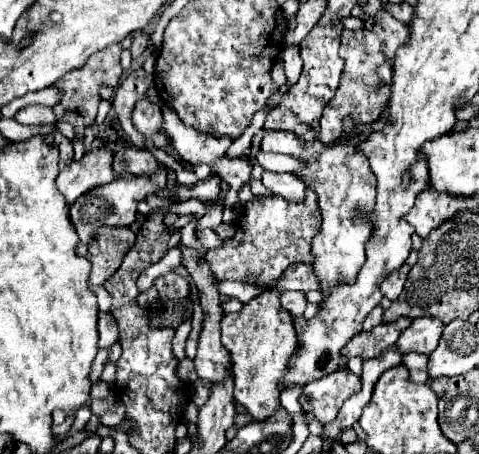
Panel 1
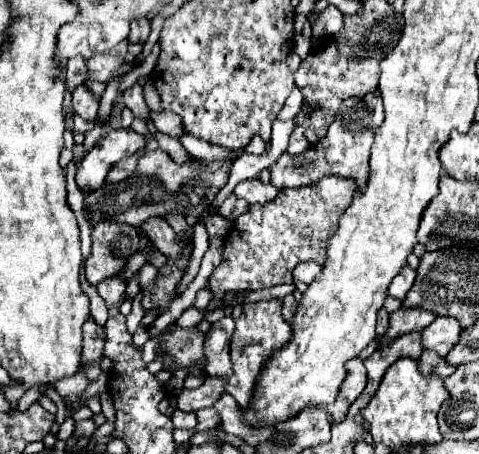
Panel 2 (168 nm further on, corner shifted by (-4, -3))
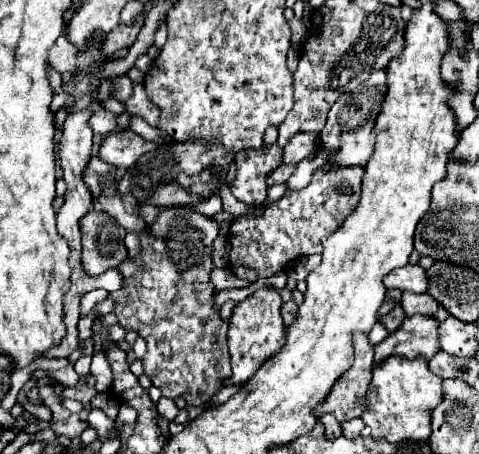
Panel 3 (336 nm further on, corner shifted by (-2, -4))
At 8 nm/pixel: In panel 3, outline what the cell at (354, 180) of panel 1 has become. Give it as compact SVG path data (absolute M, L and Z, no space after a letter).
M374 72L364 84L352 92L344 92L328 112L328 122L320 132L322 148L328 152L326 164L330 166L364 166L374 152L372 124L380 114L380 104L384 100L386 72Z

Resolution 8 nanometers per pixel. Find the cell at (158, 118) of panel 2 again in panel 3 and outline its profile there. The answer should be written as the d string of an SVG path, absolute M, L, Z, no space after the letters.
M134 84L134 94L126 104L128 114L132 116L142 116L148 124L156 126L160 120L160 108L156 108L156 104L152 104L152 100L146 96L146 90L142 84Z

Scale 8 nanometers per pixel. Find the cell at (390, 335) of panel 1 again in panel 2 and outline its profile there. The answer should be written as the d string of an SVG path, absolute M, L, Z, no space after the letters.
M400 307L398 311L390 313L390 329L388 333L382 337L382 345L388 339L396 339L396 335L404 335L416 329L424 329L428 327L438 315L434 315L432 311L422 311L420 307Z

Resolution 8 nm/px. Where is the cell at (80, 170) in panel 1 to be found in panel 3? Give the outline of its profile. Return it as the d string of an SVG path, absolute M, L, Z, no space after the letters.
M116 130L100 144L98 158L118 166L120 170L126 170L142 154L152 152L156 148L158 148L156 142L148 142L148 140L144 140L140 134L136 134L132 130Z

